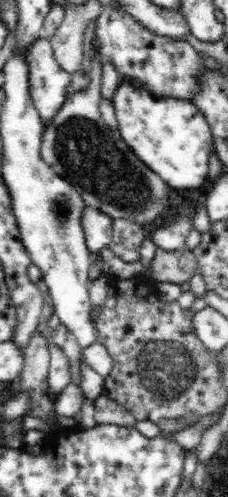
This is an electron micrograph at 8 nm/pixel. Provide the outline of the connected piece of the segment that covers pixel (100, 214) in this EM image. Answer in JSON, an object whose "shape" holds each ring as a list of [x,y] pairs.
{"shape":[[[86,206],[82,214],[82,230],[91,252],[98,252],[110,243],[114,230],[112,218],[103,211]]]}

